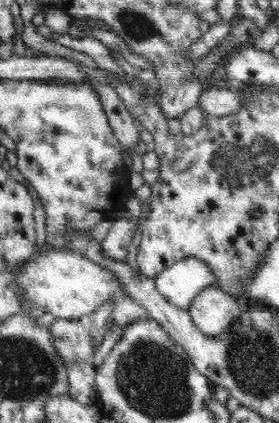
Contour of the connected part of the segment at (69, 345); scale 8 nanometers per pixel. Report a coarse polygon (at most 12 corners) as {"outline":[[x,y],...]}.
{"outline":[[54,318],[49,332],[65,367],[92,363],[96,342],[82,319]]}

